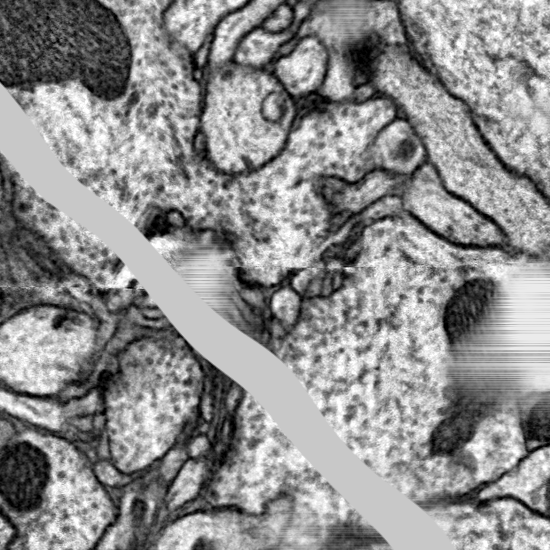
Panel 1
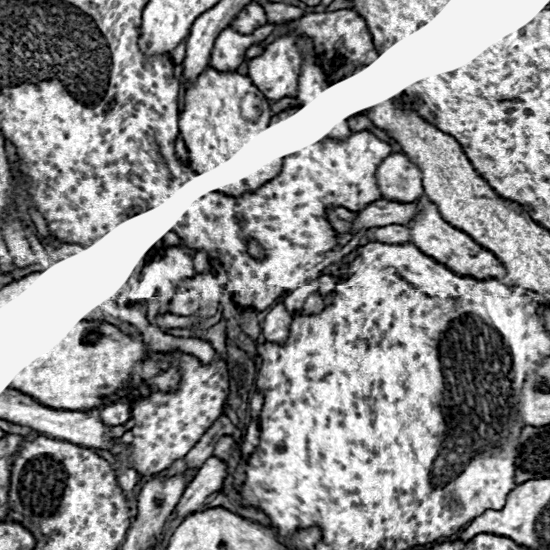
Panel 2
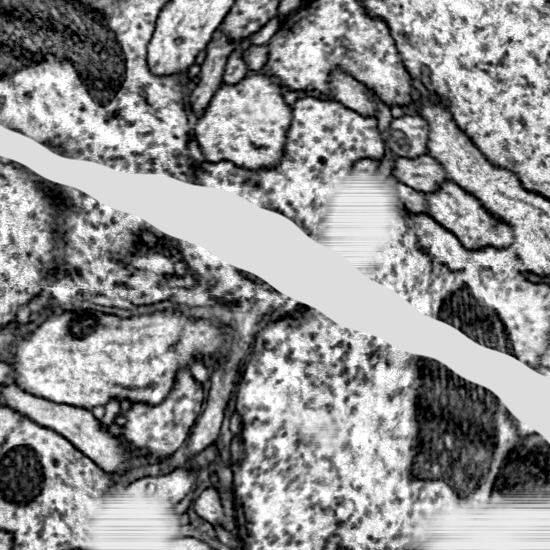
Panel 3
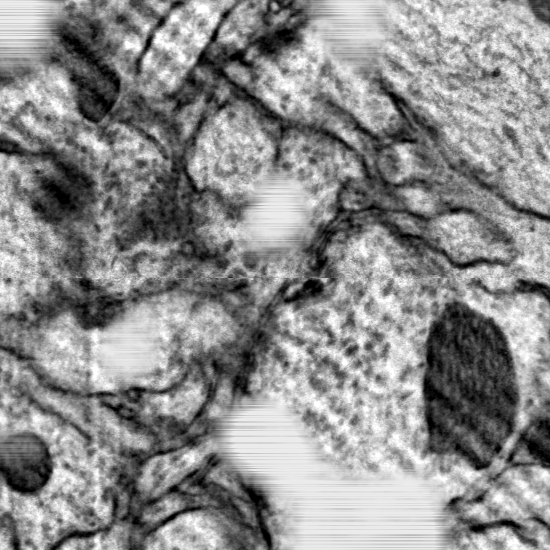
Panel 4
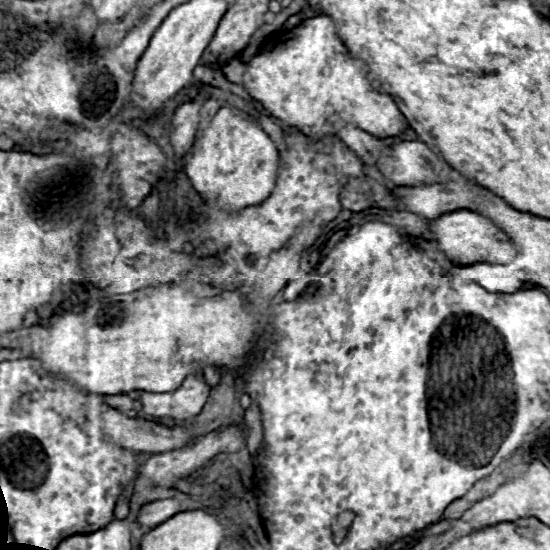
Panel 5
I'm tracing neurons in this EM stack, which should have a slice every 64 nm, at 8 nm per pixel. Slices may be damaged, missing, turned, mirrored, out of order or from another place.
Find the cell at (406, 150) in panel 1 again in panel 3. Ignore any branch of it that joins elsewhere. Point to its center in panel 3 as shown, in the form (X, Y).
(408, 136)

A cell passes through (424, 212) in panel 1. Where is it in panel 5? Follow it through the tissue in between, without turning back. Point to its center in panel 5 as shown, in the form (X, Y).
(467, 237)

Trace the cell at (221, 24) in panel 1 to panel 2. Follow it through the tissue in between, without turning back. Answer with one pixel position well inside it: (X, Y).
(201, 41)

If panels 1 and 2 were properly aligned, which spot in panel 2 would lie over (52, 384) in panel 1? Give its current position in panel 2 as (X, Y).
(77, 398)

